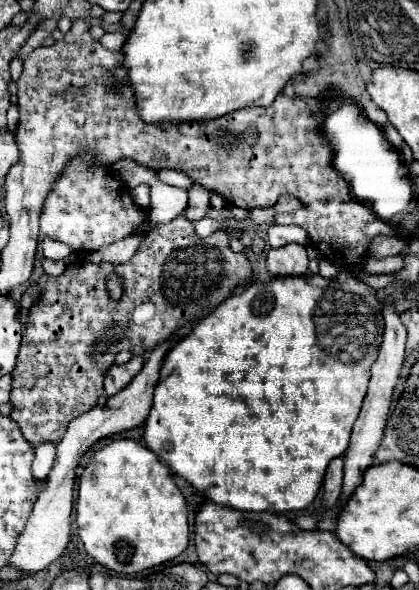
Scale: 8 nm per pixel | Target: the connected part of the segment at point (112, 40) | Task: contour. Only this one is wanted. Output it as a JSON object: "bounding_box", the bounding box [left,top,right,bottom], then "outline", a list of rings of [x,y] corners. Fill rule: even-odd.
{"bounding_box":[100,32,126,50],"outline":[[[116,32],[116,34],[104,34],[104,36],[100,38],[100,44],[102,44],[104,48],[108,48],[108,50],[120,50],[122,44],[124,44],[124,40],[126,40],[126,36]]]}

